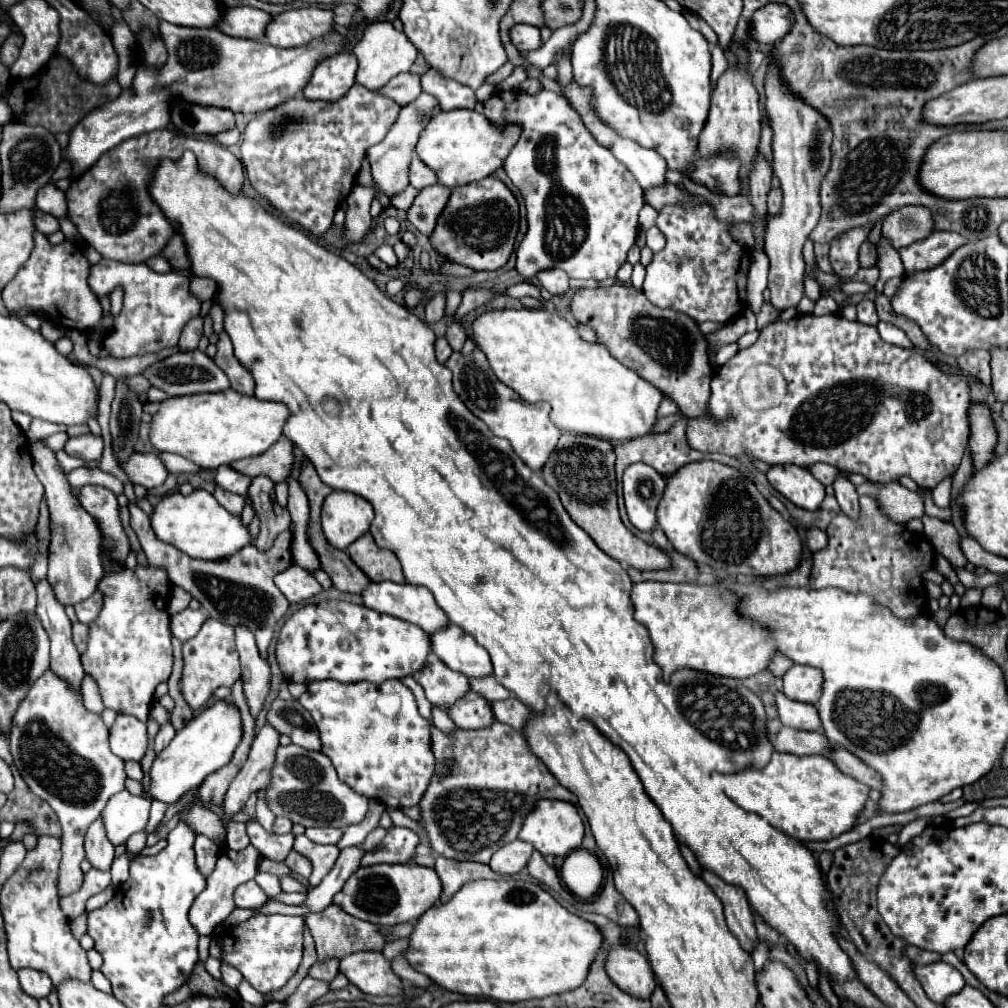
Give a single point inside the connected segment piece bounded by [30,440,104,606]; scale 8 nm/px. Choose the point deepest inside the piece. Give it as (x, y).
(75, 567)

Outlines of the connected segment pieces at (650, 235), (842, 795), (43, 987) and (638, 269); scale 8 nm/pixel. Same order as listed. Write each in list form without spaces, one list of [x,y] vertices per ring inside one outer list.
[[[652,226],[646,232],[646,244],[652,248],[652,252],[660,252],[666,246],[666,236],[660,232],[658,226]]]
[[[774,752],[762,770],[742,770],[720,778],[730,800],[748,812],[752,822],[768,822],[802,842],[832,840],[854,830],[866,806],[870,788],[846,776],[826,756],[794,756]]]
[[[24,968],[24,970],[18,970],[18,976],[20,976],[20,986],[22,986],[22,990],[24,990],[26,994],[30,994],[32,998],[48,996],[48,992],[54,988],[54,984],[50,982],[50,976],[46,976],[44,972]]]
[[[638,262],[636,265],[633,266],[631,284],[637,290],[642,289],[643,282],[645,279],[645,274],[646,274],[645,267],[640,262]]]

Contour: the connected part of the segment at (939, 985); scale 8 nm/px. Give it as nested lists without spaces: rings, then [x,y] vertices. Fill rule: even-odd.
[[[942,960],[928,966],[918,966],[916,976],[928,998],[938,1004],[942,1004],[946,998],[954,996],[954,992],[960,992],[966,986],[962,974]]]

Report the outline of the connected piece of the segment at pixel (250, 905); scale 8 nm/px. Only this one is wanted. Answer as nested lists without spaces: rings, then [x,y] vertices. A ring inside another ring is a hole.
[[[250,880],[242,886],[238,886],[238,890],[234,892],[234,902],[238,908],[260,910],[268,902],[268,896],[262,892],[262,888],[258,888],[258,884],[254,880]]]

